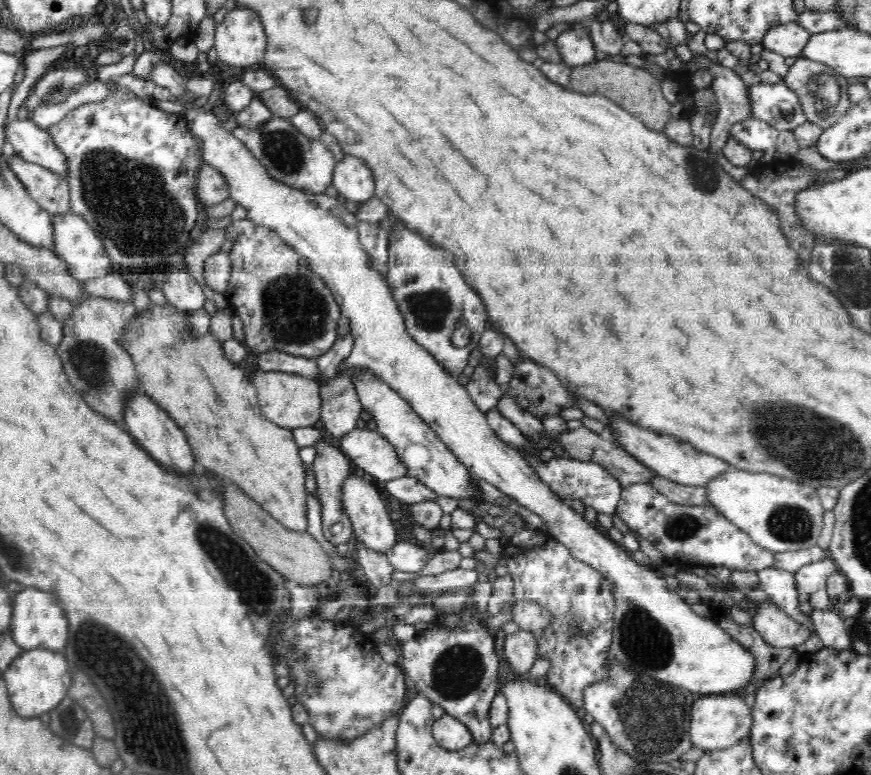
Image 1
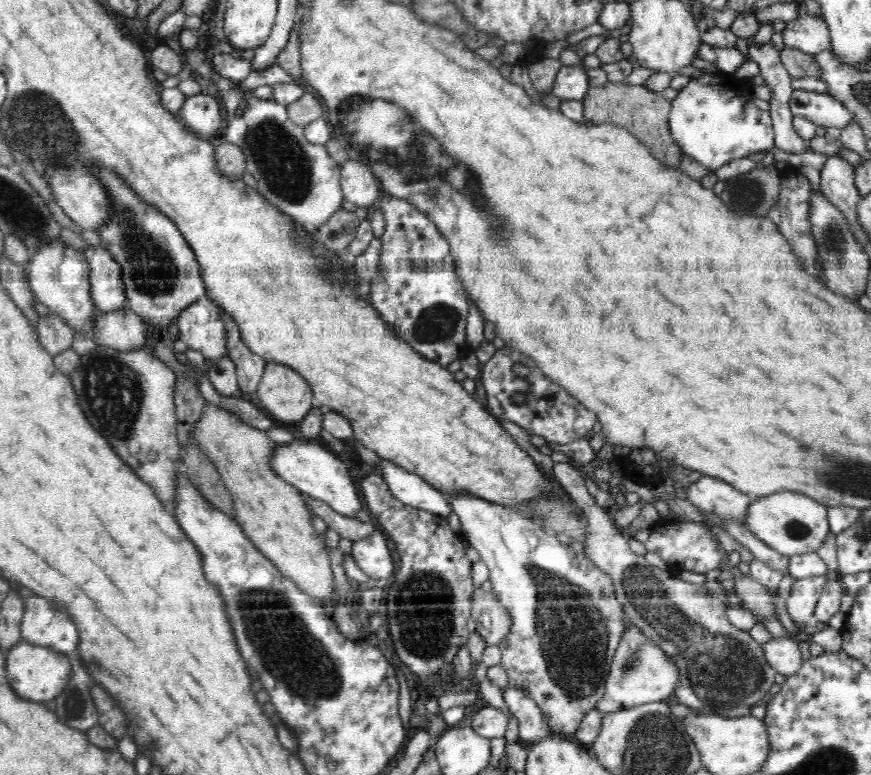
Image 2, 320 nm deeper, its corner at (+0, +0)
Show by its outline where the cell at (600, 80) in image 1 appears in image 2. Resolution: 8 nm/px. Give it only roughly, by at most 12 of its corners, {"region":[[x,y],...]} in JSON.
{"region":[[623,82],[589,88],[590,123],[618,123],[651,154],[679,168],[671,102]]}

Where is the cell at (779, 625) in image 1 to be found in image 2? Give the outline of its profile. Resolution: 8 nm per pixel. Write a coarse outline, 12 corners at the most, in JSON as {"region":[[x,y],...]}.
{"region":[[774,638],[763,644],[768,665],[786,678],[804,663],[794,640]]}

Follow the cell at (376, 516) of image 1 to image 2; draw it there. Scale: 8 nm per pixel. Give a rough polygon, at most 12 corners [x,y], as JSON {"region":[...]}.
{"region":[[282,444],[272,467],[336,512],[362,510],[358,488],[328,446]]}

